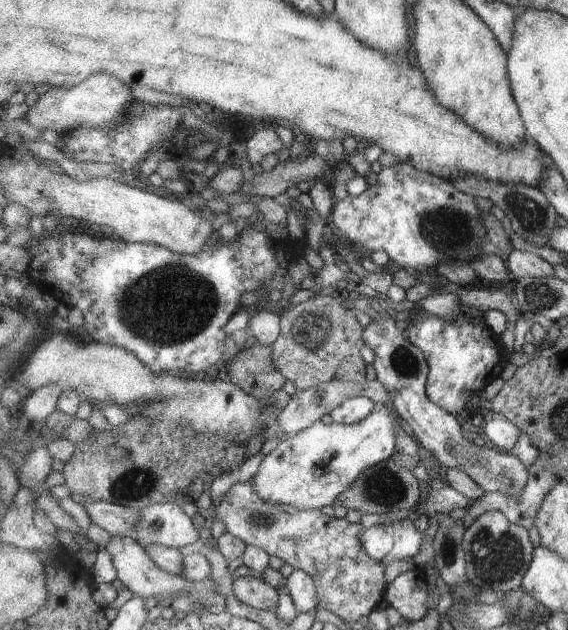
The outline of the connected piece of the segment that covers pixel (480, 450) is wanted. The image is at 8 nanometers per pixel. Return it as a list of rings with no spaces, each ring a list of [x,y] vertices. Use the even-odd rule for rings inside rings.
[[[364,317],[364,341],[374,352],[373,368],[377,380],[392,393],[392,403],[398,415],[407,424],[409,432],[422,447],[448,469],[458,469],[470,475],[487,492],[520,495],[529,481],[529,467],[516,455],[494,447],[487,442],[470,441],[460,433],[462,425],[456,415],[436,405],[426,393],[429,381],[429,363],[424,352],[416,347],[399,328],[399,323],[387,318],[374,321]]]

